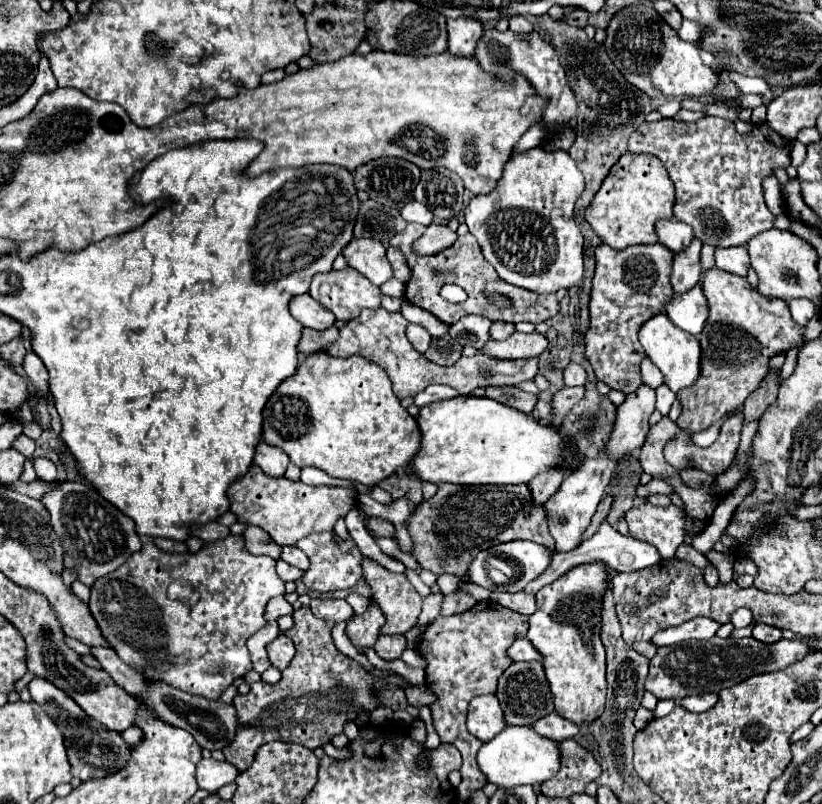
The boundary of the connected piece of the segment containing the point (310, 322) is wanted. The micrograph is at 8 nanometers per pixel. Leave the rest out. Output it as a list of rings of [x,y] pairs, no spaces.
[[[298,294],[290,300],[290,314],[306,328],[326,330],[334,324],[334,314],[320,306],[310,294]]]

